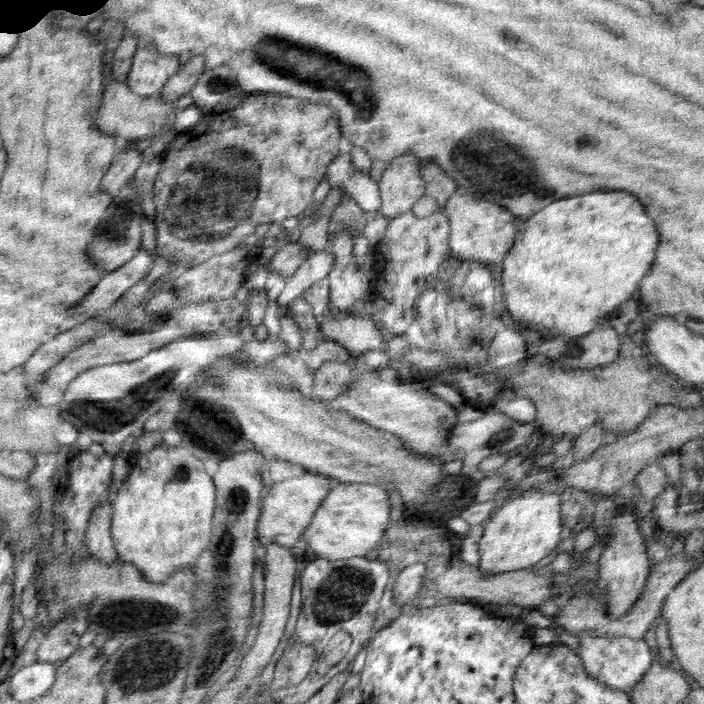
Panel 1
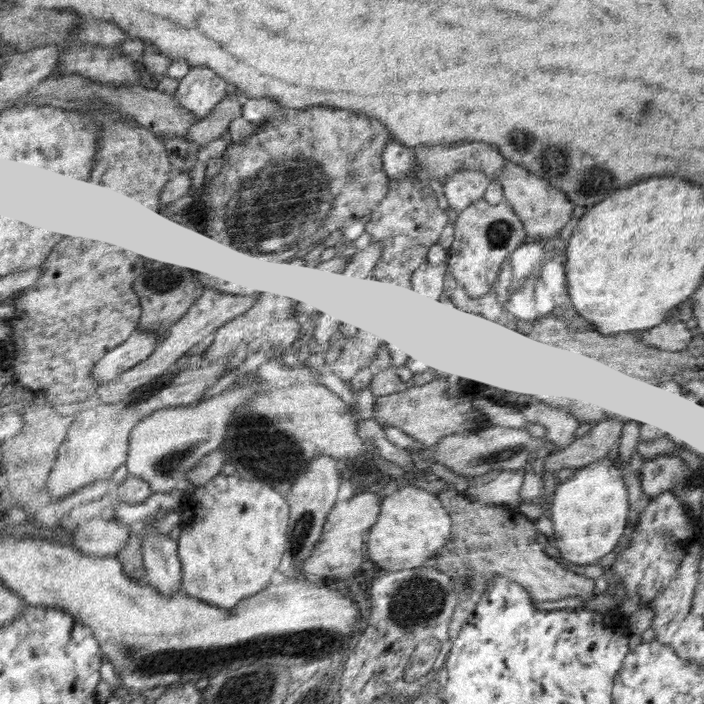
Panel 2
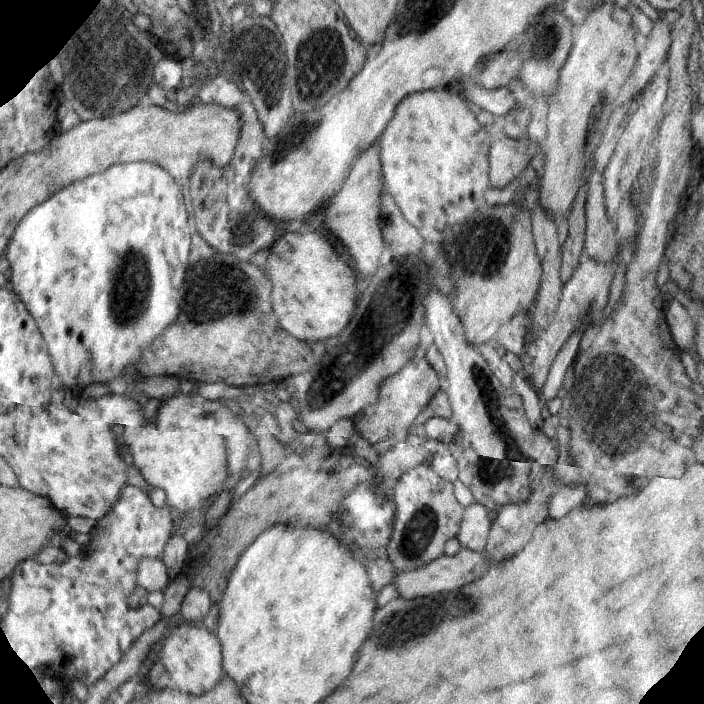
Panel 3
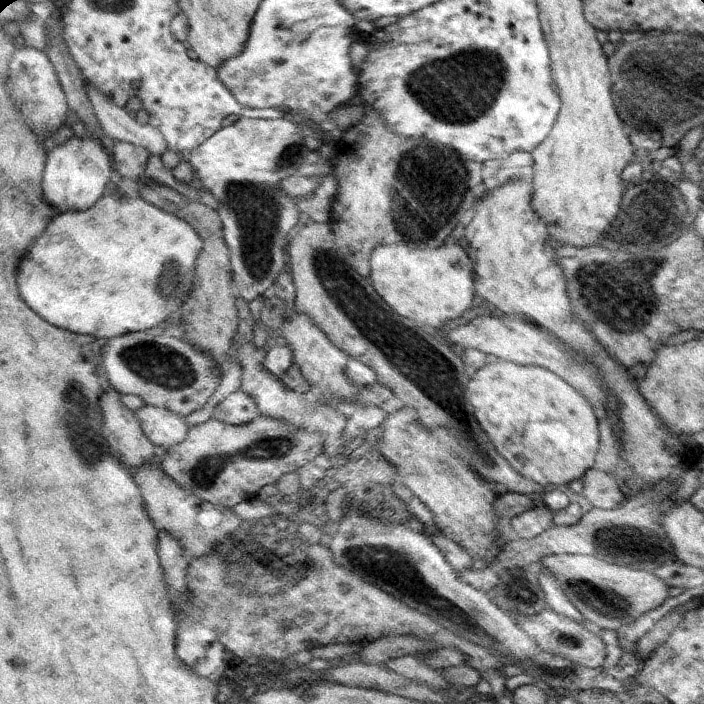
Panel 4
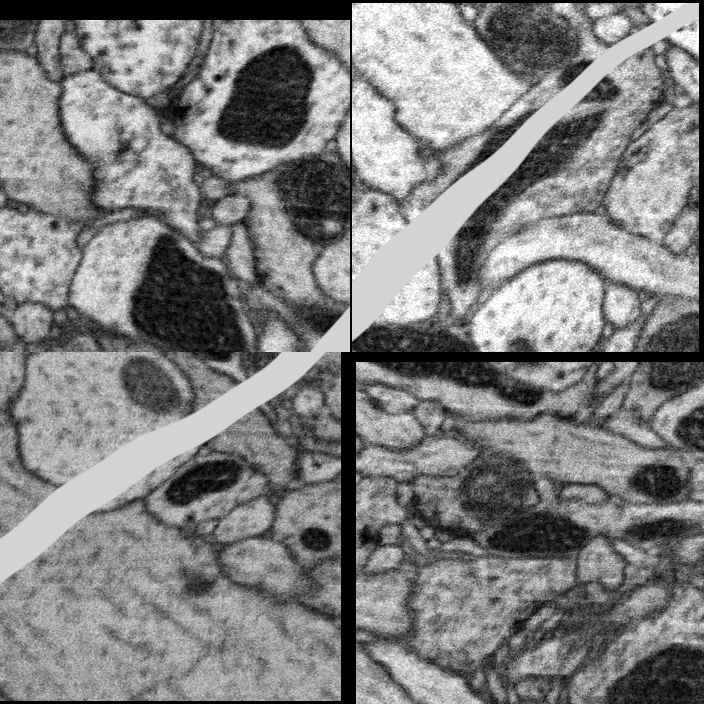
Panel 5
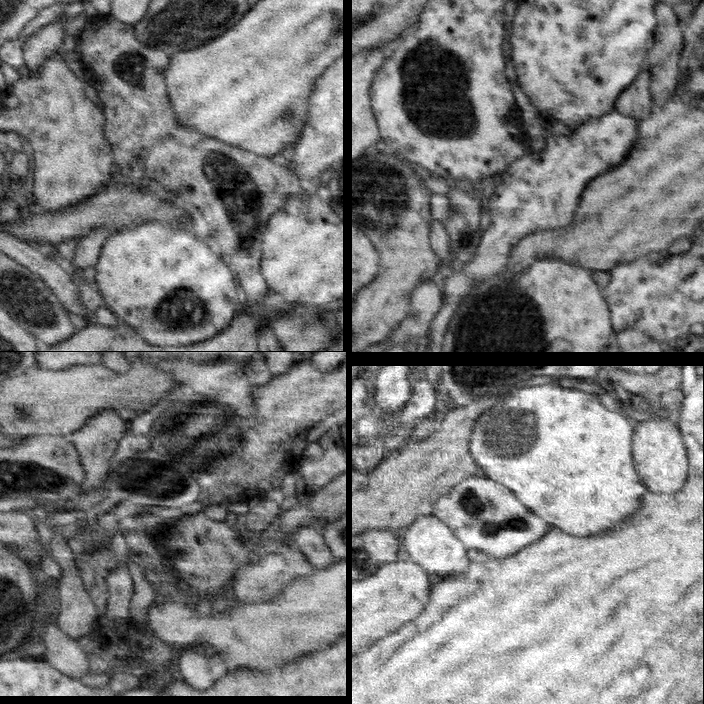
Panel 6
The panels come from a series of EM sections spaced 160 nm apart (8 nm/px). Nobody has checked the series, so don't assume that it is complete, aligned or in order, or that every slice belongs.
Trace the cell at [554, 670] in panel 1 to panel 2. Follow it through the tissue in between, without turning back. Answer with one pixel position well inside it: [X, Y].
[657, 703]

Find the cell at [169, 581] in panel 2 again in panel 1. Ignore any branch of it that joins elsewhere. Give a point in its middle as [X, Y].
[97, 540]

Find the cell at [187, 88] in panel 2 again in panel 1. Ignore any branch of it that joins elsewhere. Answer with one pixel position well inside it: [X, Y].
[149, 71]

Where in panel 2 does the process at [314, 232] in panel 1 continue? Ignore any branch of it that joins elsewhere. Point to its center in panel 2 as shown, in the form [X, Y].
[325, 323]

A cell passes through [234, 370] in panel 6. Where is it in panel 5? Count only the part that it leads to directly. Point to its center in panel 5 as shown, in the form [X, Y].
[439, 458]

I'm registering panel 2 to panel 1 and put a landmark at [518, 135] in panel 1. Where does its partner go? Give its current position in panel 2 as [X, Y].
[578, 110]

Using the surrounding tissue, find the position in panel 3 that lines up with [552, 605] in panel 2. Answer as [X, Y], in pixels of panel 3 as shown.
[137, 338]

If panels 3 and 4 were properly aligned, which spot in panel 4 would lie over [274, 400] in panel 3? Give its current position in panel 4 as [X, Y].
[306, 198]

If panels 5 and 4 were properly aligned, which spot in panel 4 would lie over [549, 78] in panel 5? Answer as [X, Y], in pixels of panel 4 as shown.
[649, 249]

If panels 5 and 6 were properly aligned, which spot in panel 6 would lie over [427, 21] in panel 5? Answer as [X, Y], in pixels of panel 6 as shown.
[282, 16]

